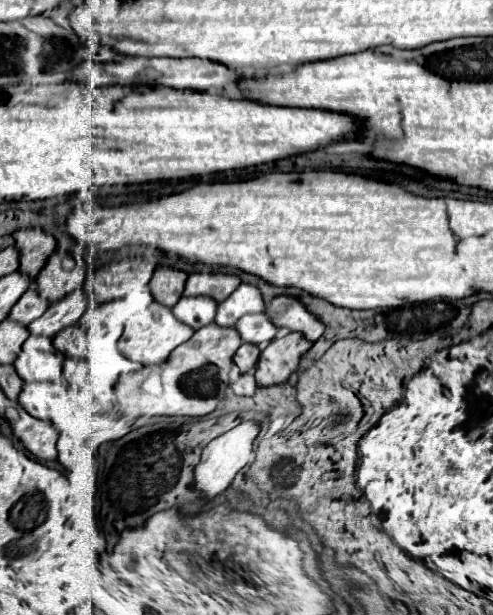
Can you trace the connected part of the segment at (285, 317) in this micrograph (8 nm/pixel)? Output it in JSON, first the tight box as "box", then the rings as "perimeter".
{"box":[266,294,326,342],"perimeter":[[[290,294],[276,296],[266,306],[266,314],[276,326],[286,326],[292,332],[302,332],[312,342],[318,340],[322,336],[322,330],[326,328],[322,326],[322,322],[318,322],[318,318],[314,318],[314,314],[310,314],[310,310],[306,310],[306,306],[302,306],[300,298]]]}

